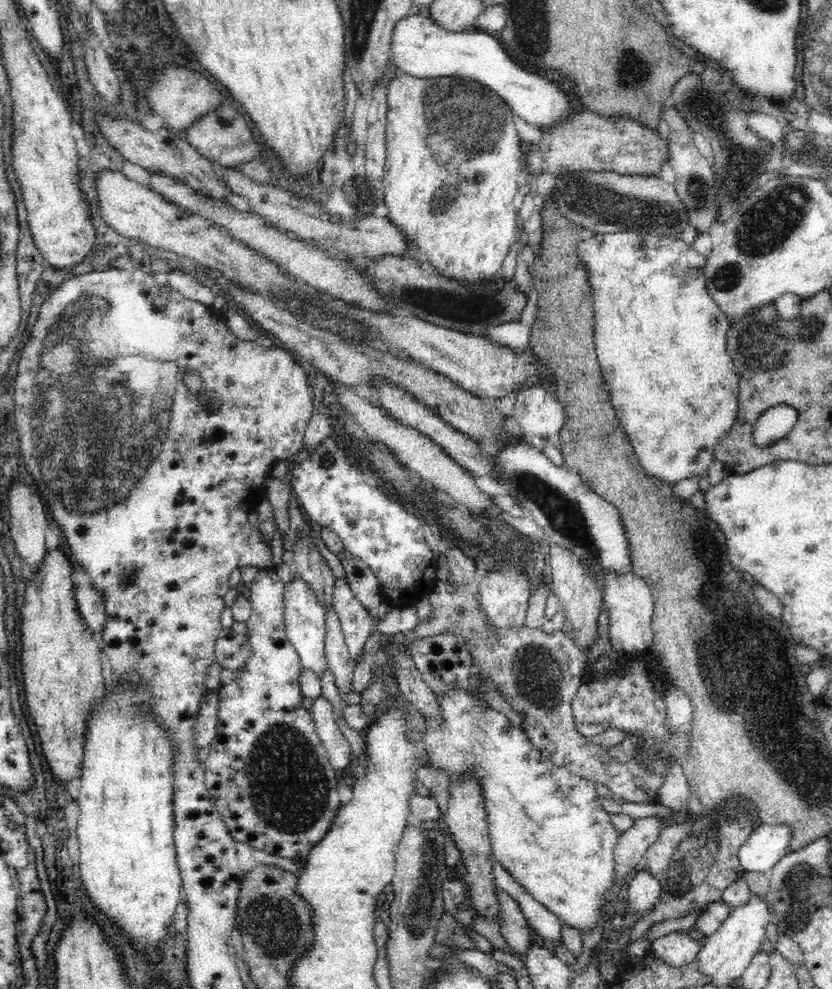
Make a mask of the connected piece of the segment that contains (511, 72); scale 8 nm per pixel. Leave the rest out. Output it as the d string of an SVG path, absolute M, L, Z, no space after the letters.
M410 14L394 26L390 51L391 62L399 73L416 78L458 76L480 82L502 97L514 114L541 132L550 133L559 128L564 121L571 121L576 112L572 96L560 82L517 63L492 33L446 30L436 25L430 16Z

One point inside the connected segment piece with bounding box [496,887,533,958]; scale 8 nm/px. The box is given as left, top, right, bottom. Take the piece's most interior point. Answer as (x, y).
(515, 930)

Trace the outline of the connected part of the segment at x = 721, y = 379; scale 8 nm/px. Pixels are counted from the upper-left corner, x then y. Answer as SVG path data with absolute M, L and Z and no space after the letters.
M620 231L615 233L595 233L584 237L576 243L577 257L580 258L588 275L588 284L593 298L593 313L595 314L595 349L606 381L607 392L615 406L616 416L631 440L639 463L648 475L659 478L660 481L674 484L689 475L707 476L712 461L715 460L714 449L717 442L733 425L737 413L737 394L740 388L738 377L732 368L732 358L727 353L727 332L730 319L712 299L707 289L707 278L704 276L704 266L707 258L700 255L693 246L688 246L680 238L664 235L648 234L639 231Z

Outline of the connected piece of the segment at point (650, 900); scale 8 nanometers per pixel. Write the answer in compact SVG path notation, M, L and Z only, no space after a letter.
M643 867L628 884L626 913L640 912L643 916L647 915L659 901L661 892L660 881Z

